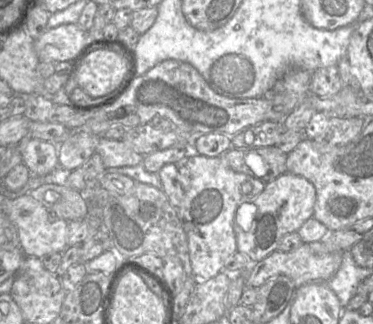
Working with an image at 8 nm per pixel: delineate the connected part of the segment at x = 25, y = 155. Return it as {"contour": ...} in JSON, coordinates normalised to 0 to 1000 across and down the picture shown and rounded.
{"contour":[[[78,423],[48,451],[59,475],[59,503],[72,512],[83,540],[123,543],[158,515],[155,444]]]}

